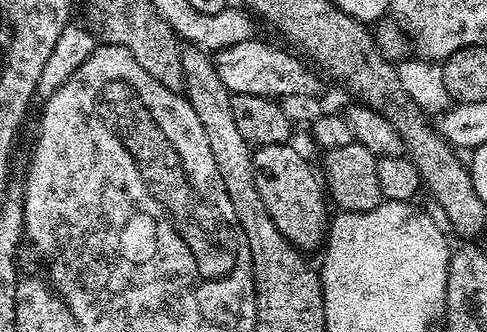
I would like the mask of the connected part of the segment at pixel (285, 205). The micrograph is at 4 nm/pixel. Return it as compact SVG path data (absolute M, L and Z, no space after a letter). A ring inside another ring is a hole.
M287 142L253 150L254 185L258 185L258 197L262 197L266 213L270 213L274 225L278 225L278 233L282 233L286 241L290 241L301 251L311 253L316 246L319 248L325 242L330 222L330 203L326 198L325 188L318 179L316 184L307 161L292 146L291 142Z

